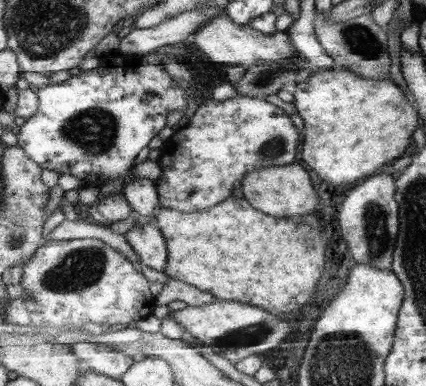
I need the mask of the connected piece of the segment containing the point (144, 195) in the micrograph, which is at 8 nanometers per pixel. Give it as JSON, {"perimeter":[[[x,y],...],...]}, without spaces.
{"perimeter":[[[135,178],[124,186],[123,196],[128,199],[132,208],[142,216],[152,214],[156,208],[160,210],[160,194],[155,180]]]}

